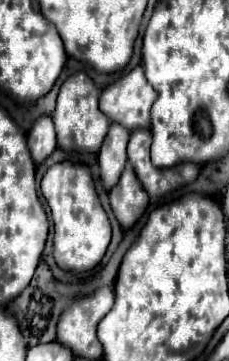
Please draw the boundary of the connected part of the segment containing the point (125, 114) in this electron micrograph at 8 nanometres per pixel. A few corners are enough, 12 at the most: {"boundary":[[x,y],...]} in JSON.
{"boundary":[[142,66],[106,86],[100,110],[128,130],[150,126],[156,94]]}

